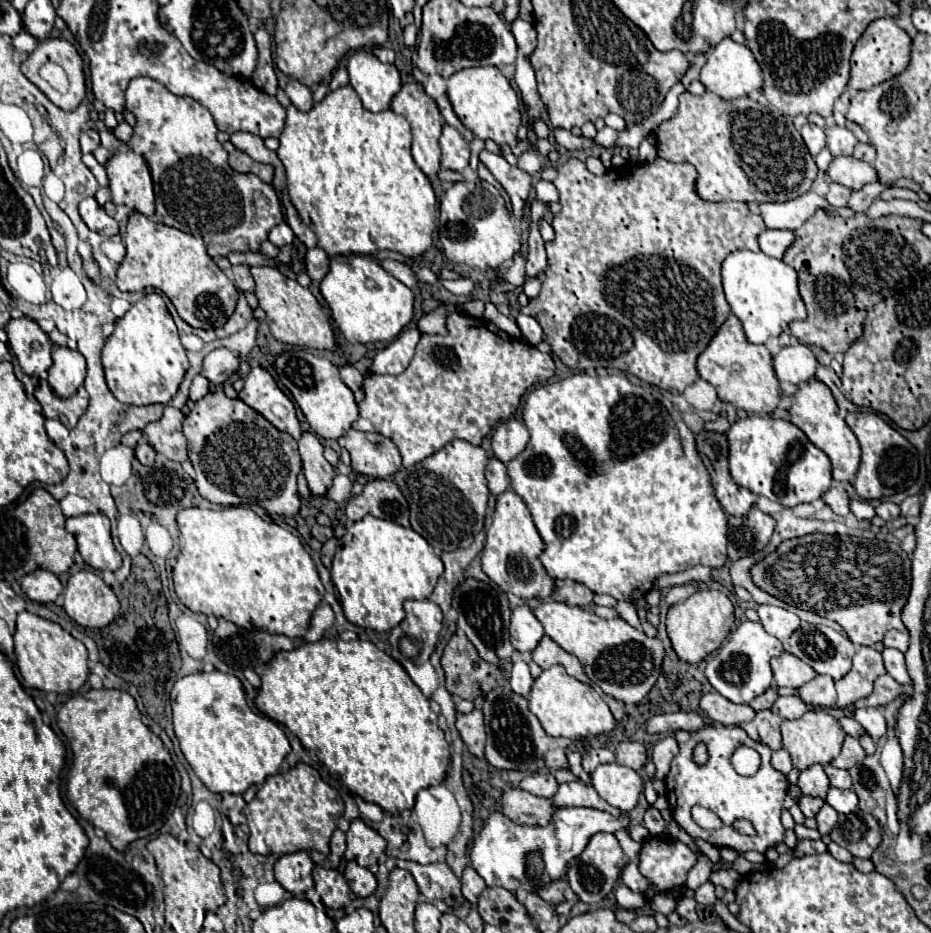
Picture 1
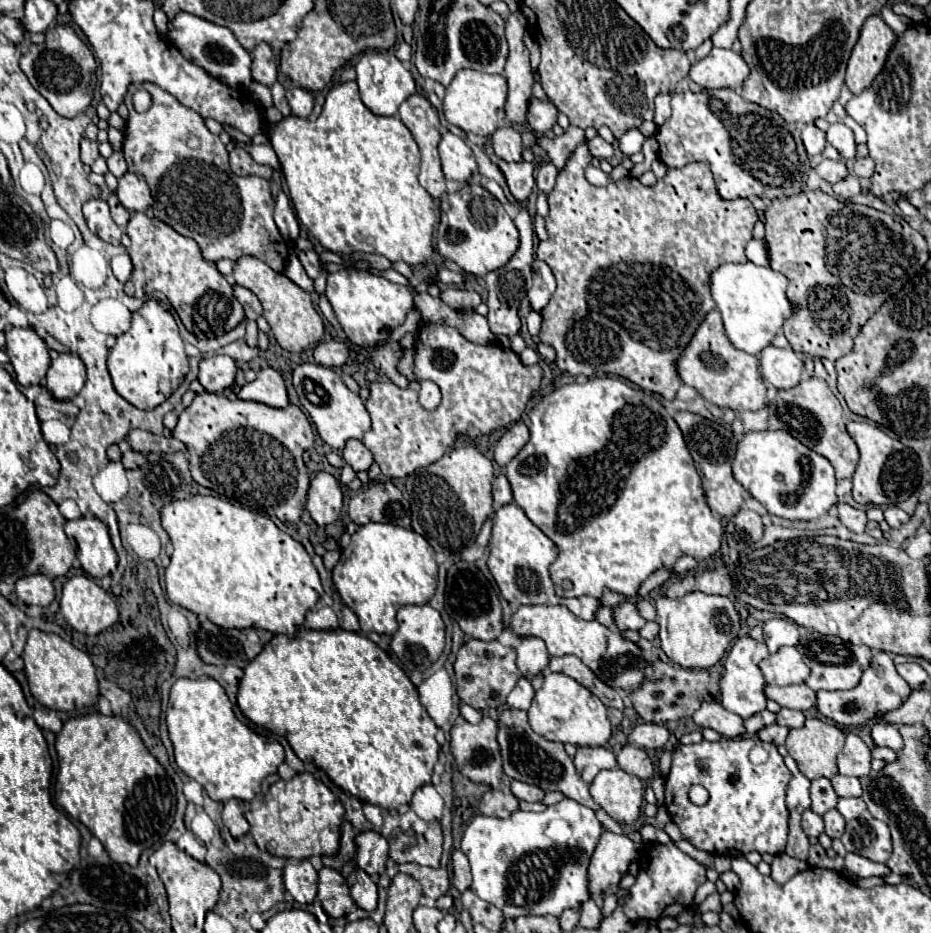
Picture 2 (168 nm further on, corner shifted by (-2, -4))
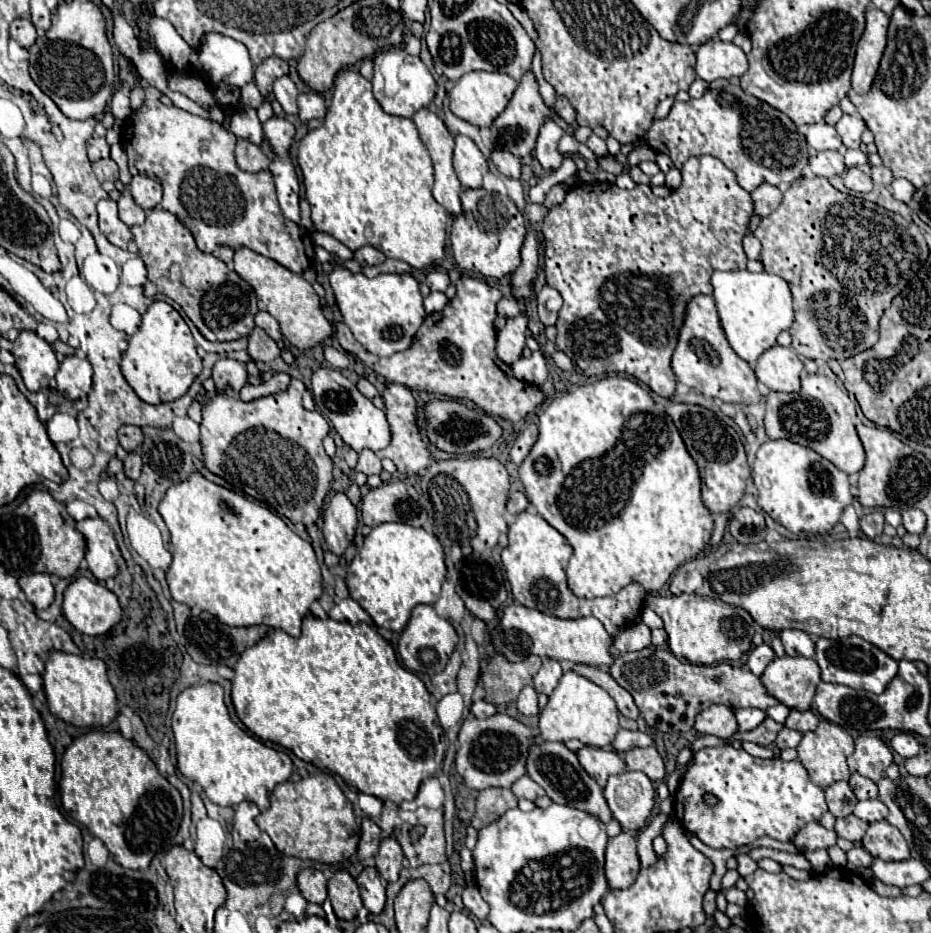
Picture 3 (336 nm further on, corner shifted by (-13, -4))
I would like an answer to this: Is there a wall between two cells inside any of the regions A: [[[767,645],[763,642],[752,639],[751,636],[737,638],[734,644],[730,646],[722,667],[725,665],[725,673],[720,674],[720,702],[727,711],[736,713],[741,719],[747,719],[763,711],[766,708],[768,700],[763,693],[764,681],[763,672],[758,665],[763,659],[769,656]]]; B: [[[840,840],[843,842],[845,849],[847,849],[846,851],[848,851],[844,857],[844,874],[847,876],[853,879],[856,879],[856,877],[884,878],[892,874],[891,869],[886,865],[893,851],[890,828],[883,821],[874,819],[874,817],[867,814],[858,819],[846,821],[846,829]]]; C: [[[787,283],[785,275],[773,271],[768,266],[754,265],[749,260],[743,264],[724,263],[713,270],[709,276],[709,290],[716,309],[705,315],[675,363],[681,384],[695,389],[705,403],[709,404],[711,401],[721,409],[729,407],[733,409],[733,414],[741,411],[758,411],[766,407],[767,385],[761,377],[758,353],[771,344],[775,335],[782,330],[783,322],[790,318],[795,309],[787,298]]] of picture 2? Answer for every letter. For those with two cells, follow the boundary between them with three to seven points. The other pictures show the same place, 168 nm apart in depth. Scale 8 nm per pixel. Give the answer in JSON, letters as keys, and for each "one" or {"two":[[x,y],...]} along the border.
{"A":"one","B":{"two":[[848,852],[854,852],[877,862],[885,863]]},"C":{"two":[[716,308],[721,317],[726,338],[736,348],[757,356]]}}

